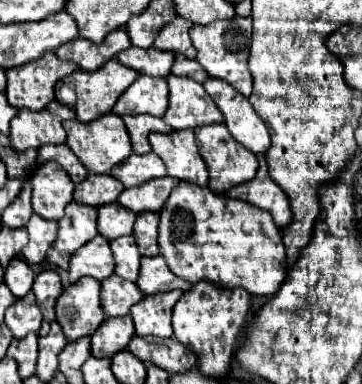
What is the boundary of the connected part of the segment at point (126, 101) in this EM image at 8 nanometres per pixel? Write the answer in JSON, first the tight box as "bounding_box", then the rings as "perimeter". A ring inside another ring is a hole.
{"bounding_box":[114,74,168,116],"perimeter":[[[140,74],[136,82],[118,98],[114,114],[150,114],[164,116],[168,108],[168,84],[164,78],[150,78]]]}

